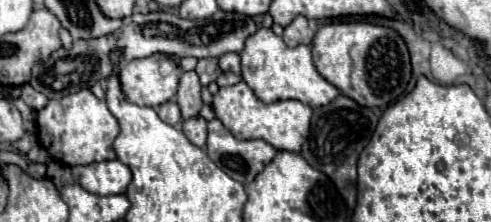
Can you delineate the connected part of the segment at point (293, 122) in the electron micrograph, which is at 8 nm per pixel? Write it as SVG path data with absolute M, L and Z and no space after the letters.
M238 82L234 86L222 86L218 94L214 94L212 110L216 112L216 118L224 122L224 126L236 138L240 140L262 138L276 150L292 150L292 152L300 152L300 146L308 136L310 116L312 116L312 108L298 100L280 100L280 102L264 104L262 100L256 98L256 94L246 82Z

